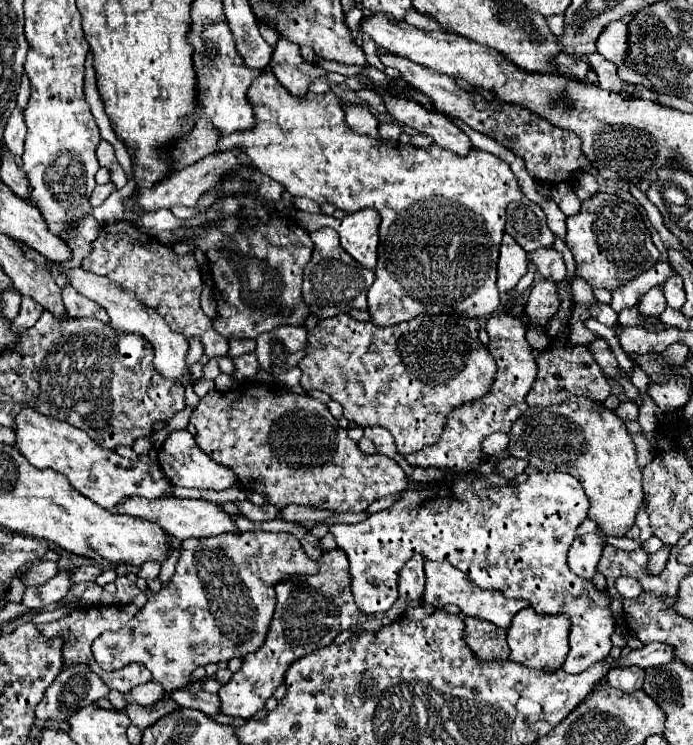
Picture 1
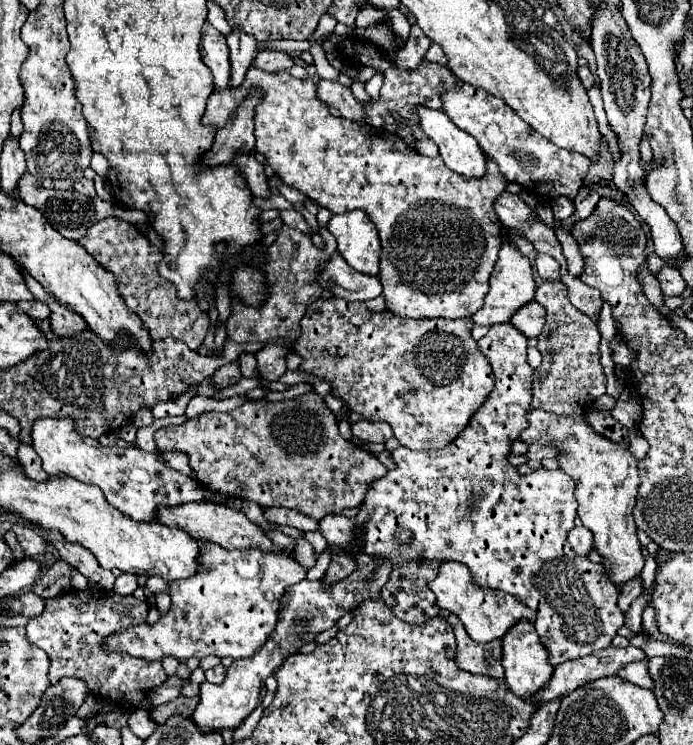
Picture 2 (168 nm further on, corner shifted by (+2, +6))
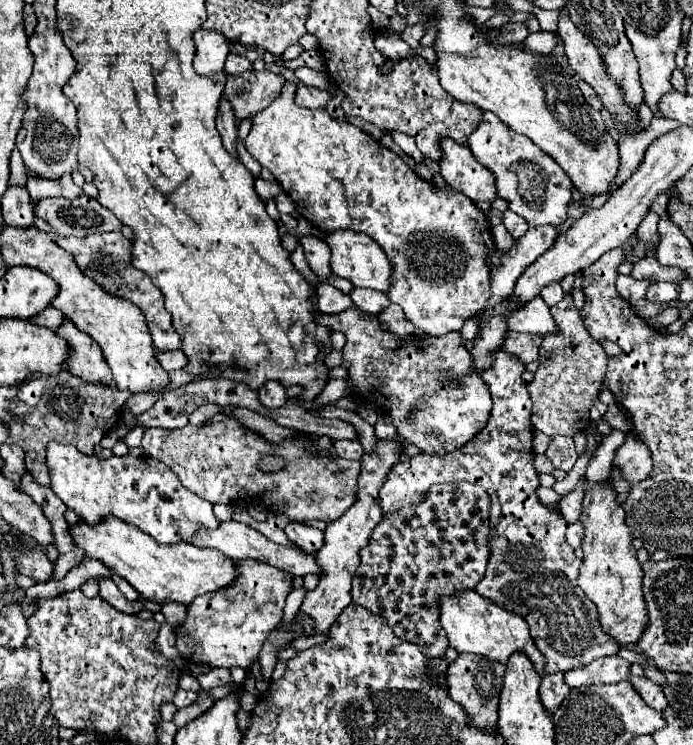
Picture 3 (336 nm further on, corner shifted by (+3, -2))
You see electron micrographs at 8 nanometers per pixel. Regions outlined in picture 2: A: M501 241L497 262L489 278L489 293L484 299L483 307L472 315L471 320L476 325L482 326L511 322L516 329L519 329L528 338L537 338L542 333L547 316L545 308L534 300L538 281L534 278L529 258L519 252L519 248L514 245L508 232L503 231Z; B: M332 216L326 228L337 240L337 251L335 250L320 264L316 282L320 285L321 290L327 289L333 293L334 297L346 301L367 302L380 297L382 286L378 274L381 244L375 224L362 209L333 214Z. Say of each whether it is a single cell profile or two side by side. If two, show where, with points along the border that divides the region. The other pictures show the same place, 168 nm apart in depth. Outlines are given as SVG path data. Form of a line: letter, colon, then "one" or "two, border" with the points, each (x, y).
A: two, border (533, 300), (524, 304), (510, 318), (510, 321)
B: two, border (337, 250), (357, 271), (377, 276)

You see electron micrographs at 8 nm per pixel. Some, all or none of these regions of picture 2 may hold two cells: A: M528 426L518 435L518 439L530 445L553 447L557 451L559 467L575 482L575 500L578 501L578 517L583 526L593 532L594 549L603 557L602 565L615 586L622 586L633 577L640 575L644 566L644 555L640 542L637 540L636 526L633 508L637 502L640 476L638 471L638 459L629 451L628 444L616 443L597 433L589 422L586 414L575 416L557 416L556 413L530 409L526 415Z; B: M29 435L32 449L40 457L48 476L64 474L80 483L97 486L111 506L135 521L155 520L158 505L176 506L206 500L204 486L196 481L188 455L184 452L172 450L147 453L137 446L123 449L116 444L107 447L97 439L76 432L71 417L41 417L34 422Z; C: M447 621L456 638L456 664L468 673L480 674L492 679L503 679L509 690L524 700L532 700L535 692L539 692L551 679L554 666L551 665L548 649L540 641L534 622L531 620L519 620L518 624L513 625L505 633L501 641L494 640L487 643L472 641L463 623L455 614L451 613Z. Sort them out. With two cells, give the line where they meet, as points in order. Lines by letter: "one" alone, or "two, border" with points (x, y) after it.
A: one
B: two, border (160, 452), (162, 459), (171, 468), (195, 479)
C: two, border (501, 641), (501, 660), (503, 678)

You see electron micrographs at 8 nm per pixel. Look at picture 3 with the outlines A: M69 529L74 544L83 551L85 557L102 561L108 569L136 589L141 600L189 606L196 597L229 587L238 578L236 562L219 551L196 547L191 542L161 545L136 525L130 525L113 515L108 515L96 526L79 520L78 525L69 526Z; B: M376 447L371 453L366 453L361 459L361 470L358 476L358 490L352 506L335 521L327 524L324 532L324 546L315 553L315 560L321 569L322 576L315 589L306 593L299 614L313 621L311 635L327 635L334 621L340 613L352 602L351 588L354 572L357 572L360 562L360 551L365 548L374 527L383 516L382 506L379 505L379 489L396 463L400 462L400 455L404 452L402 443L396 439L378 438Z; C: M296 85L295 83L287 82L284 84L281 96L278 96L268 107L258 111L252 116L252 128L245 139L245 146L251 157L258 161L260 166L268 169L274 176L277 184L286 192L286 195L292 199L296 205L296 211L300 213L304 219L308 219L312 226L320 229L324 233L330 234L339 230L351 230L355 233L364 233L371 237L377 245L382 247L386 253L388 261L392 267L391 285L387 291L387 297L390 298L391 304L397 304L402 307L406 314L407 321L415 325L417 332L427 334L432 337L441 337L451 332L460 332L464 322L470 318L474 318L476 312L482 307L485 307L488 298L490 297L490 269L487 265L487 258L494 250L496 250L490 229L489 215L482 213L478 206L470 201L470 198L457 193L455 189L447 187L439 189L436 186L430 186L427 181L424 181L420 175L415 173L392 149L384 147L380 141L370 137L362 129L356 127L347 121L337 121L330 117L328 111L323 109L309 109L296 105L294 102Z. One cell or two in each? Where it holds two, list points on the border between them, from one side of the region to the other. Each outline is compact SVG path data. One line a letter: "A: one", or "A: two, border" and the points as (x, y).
A: one
B: one
C: one

